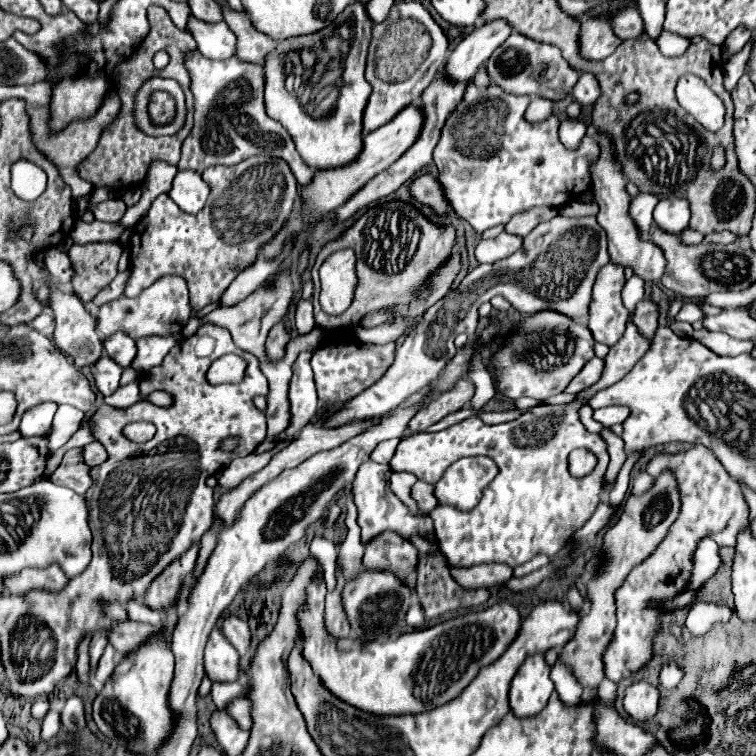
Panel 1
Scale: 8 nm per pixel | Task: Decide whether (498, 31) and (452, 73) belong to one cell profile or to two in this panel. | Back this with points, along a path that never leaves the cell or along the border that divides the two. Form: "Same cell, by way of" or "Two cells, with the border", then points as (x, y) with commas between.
Same cell, by way of (490, 44), (456, 72)

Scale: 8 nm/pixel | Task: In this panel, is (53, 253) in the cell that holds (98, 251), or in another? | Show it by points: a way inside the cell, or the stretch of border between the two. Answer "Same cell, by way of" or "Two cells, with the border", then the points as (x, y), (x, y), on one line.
Two cells, with the border (66, 253), (70, 258), (72, 268), (75, 270), (75, 276), (71, 288)

